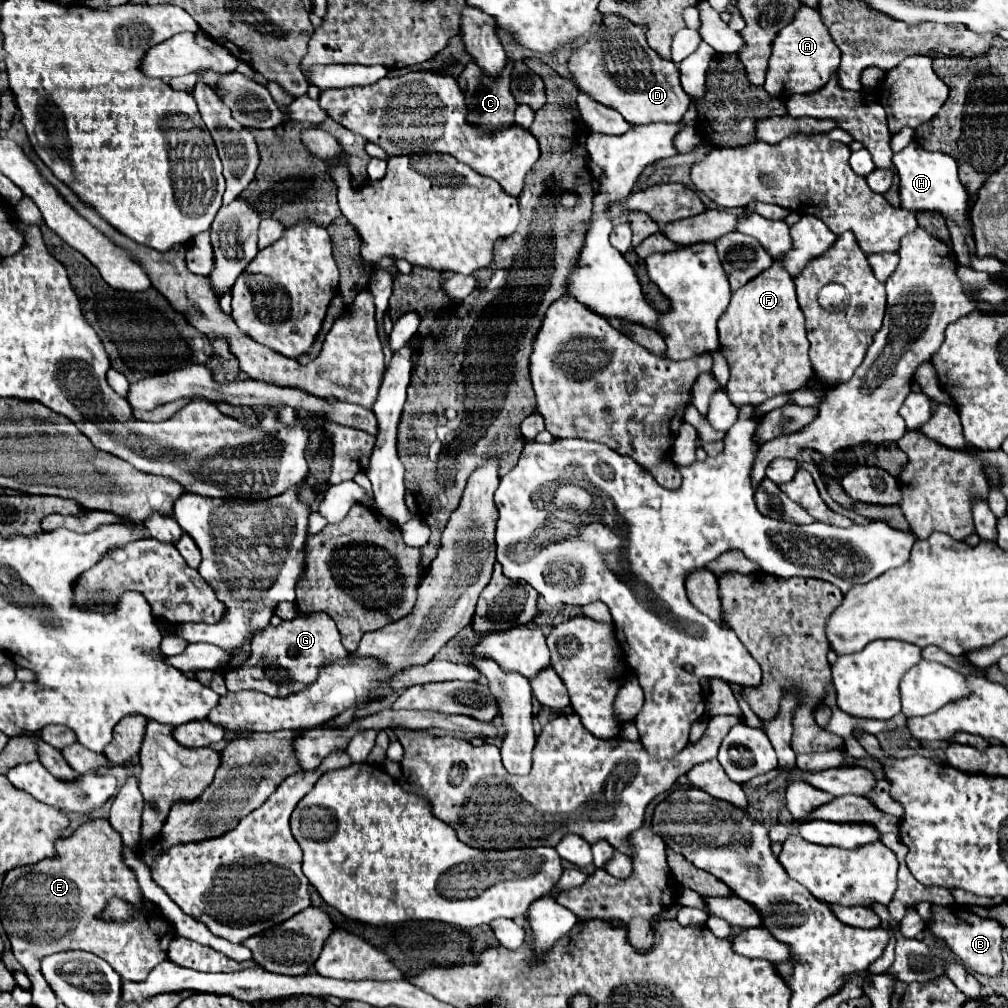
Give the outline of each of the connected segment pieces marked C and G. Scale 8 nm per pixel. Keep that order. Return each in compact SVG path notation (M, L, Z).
M509 59L507 65L503 67L503 71L499 73L499 77L489 77L483 75L481 67L475 61L469 61L467 67L463 69L463 73L459 75L459 85L467 95L467 121L473 125L483 125L487 129L499 129L499 127L509 127L513 123L513 115L517 109L517 103L509 91L509 75L511 75L511 67L513 61Z
M323 613L297 615L291 621L281 621L277 627L269 625L263 631L257 631L247 661L241 667L227 667L223 677L229 691L253 689L269 697L287 697L311 685L325 661L335 661L345 655L347 651L341 645L339 631L331 617Z

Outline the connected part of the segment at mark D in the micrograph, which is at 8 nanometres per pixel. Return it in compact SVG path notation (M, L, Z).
M609 15L603 19L591 39L573 49L567 67L571 71L571 79L583 93L613 107L635 125L659 121L681 123L691 103L689 95L681 87L677 65L655 55L643 35L643 27L635 27L635 23L621 15Z

